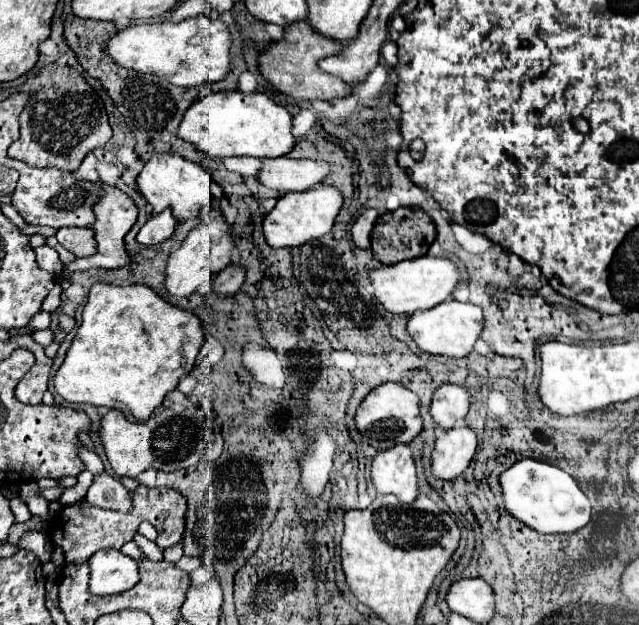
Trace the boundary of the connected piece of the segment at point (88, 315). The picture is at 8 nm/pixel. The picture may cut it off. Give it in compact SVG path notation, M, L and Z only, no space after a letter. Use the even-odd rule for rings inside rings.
M95 284L73 344L53 378L55 392L67 402L111 406L145 422L163 396L175 390L179 378L193 368L203 338L205 332L195 314L167 304L151 288Z

